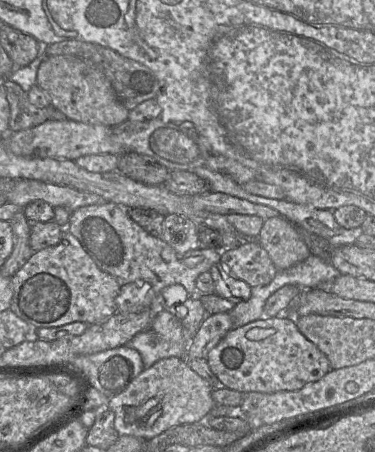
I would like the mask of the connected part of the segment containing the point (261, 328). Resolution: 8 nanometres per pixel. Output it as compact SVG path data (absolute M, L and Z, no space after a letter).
M279 314L276 317L258 319L244 326L232 328L207 355L211 371L225 387L241 393L271 394L279 391L295 391L320 380L332 369L329 360L299 331L295 323L296 317L293 314L290 316Z

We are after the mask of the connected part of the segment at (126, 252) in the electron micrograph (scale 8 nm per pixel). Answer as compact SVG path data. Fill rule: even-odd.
M105 201L102 204L84 206L70 213L68 231L75 236L96 265L114 276L120 285L144 280L151 284L154 294L162 294L164 288L182 285L188 297L199 297L197 277L220 262L221 249L196 249L179 254L175 249L145 231L131 219L124 207Z

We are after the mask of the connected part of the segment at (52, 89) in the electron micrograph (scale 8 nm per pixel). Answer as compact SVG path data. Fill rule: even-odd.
M47 56L37 73L37 85L51 98L51 105L67 119L115 127L128 119L130 111L121 103L109 79L97 66L72 56Z

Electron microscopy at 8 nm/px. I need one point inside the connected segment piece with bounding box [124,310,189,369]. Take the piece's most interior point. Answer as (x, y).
(164, 338)

